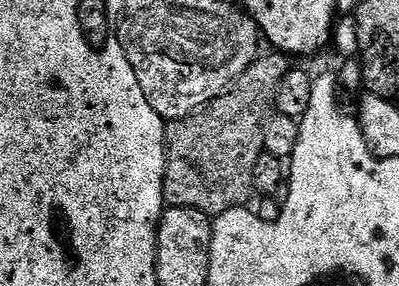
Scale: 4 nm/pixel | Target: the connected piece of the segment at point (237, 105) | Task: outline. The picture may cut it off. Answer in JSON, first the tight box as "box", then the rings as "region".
{"box":[163,52,293,215],"region":[[[267,52],[256,57],[227,92],[213,98],[198,113],[193,113],[181,121],[170,122],[166,126],[167,170],[163,176],[163,200],[168,206],[184,205],[208,215],[218,215],[246,206],[247,200],[253,197],[253,163],[257,163],[263,153],[265,123],[274,110],[277,87],[281,79],[285,79],[287,72],[293,68],[288,54]]]}

